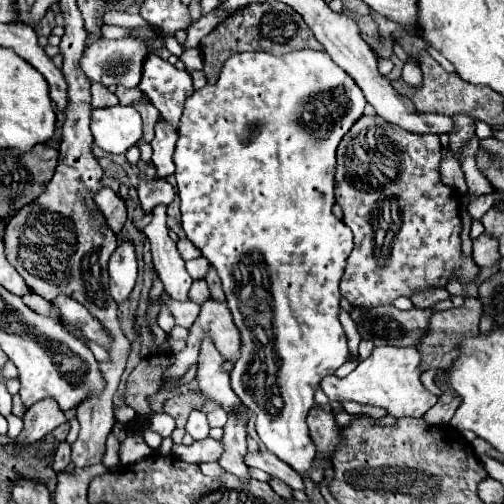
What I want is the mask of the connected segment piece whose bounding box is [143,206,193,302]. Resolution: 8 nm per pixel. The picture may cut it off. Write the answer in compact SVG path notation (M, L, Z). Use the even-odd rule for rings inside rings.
M155 206L153 208L153 222L143 228L151 242L151 254L153 254L153 264L155 270L165 286L165 292L179 302L191 302L189 298L189 288L193 278L189 276L185 262L181 260L175 242L167 234L167 214L165 206Z

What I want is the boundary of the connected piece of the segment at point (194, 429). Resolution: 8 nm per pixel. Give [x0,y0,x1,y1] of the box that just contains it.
[185,410,207,440]

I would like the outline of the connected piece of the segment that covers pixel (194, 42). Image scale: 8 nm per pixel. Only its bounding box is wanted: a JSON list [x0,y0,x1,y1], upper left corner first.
[183,12,229,50]

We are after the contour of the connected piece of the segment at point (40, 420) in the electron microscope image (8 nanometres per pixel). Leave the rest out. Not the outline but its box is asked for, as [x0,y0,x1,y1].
[13,398,67,448]

